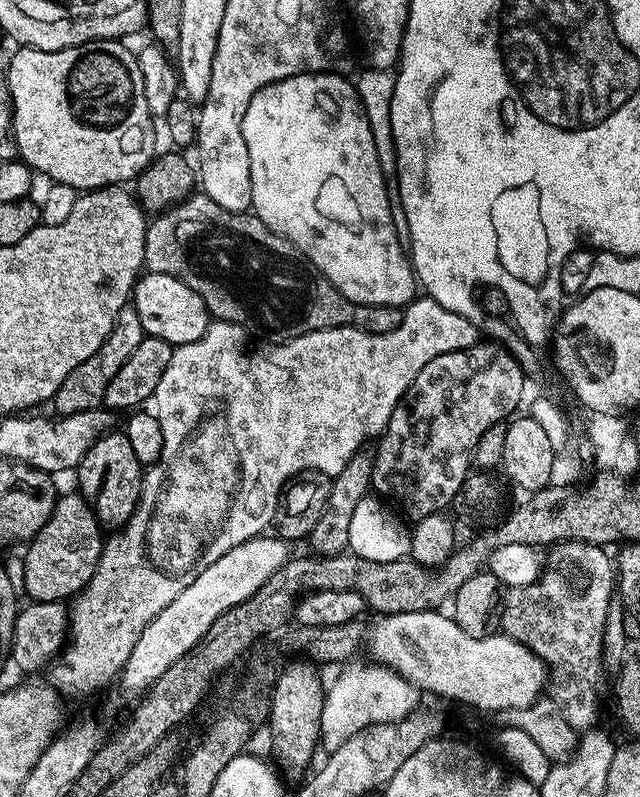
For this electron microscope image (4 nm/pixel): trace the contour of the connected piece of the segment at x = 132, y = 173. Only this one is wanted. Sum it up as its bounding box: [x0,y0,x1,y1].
[6,40,158,190]

